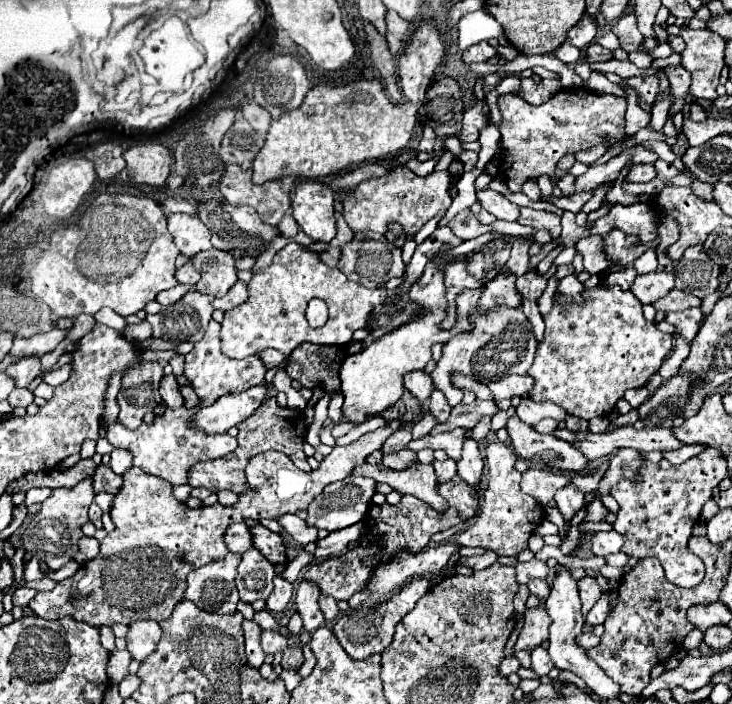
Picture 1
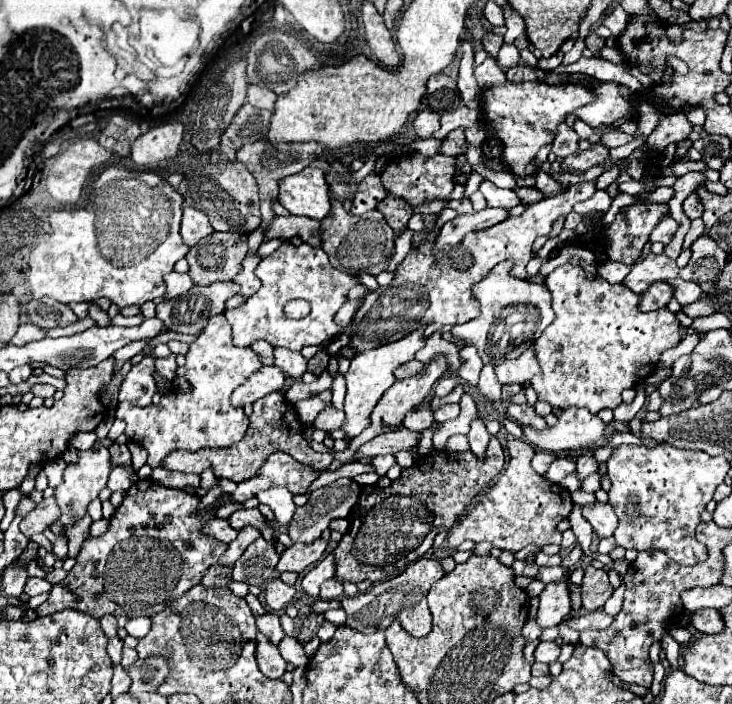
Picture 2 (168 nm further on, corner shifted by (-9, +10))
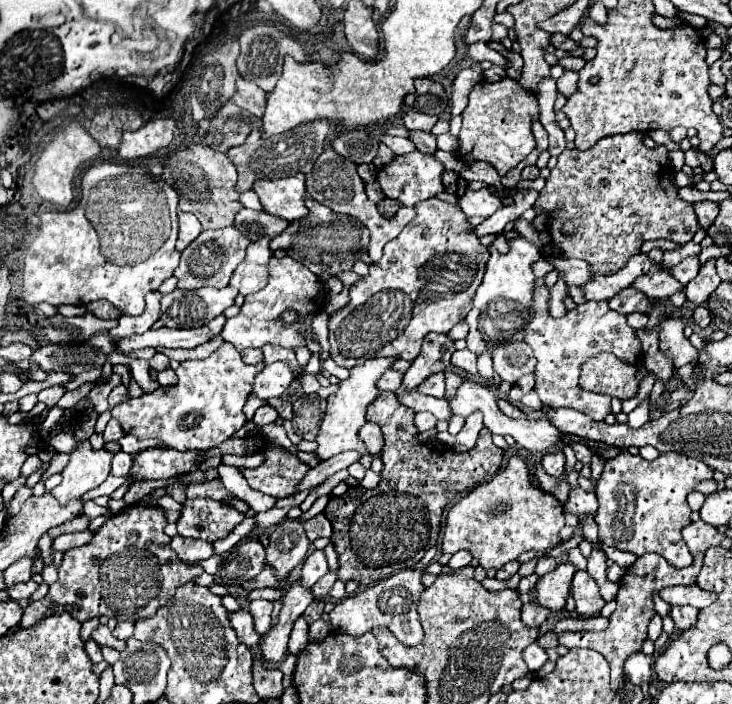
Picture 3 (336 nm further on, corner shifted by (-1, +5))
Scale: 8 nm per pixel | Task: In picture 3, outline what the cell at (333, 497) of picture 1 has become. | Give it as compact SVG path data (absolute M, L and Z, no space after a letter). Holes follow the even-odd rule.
M288 518L270 534L270 544L266 546L266 566L274 570L274 576L278 580L286 580L292 570L304 560L308 546L310 540L304 534L302 522Z

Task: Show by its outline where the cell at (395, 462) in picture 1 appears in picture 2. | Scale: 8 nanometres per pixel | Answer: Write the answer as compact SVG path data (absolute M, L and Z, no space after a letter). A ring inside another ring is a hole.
M382 455L382 457L374 457L372 459L372 465L376 467L376 473L378 475L386 475L388 469L396 463L396 457L394 455Z

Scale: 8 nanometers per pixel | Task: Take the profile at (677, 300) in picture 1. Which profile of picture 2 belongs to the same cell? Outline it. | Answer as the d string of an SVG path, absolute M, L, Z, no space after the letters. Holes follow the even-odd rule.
M664 281L654 283L646 293L642 293L640 309L642 309L642 311L662 309L662 307L666 307L666 303L672 299L672 295L674 295L674 287L670 287L668 283L664 283Z

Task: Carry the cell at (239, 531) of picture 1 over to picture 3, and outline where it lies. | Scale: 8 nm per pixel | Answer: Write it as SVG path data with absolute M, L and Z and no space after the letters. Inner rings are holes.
M174 536L170 540L172 550L176 552L178 560L192 564L192 562L200 562L212 556L212 544L210 542L202 542L202 540L190 540L190 538L182 538L182 536Z

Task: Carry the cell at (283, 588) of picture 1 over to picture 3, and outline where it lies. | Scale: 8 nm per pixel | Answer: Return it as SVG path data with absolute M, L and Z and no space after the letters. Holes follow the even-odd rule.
M254 600L250 602L250 614L254 618L254 628L260 636L264 636L272 626L272 602L268 600Z

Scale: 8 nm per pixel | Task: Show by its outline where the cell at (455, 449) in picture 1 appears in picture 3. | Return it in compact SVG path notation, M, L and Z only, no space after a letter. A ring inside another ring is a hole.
M342 452L326 462L320 462L316 468L310 468L306 472L306 476L302 478L302 482L298 484L298 490L296 492L302 492L302 490L308 490L308 488L316 488L320 486L328 476L332 476L334 472L342 470L342 468L348 468L352 462L358 462L360 460L360 454L358 452Z

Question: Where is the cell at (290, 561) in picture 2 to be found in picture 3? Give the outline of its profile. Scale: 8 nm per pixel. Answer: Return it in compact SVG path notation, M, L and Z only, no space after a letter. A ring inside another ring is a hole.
M266 566L256 578L252 578L252 580L248 580L248 582L242 584L242 588L244 588L246 592L252 592L252 590L256 590L256 588L280 588L280 586L284 586L284 582L276 580L274 570L268 568L268 566Z

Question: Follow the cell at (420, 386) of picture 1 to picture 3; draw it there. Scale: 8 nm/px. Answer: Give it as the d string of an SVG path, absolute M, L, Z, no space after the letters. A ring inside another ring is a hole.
M392 368L386 370L382 374L382 378L378 380L378 388L380 390L390 390L390 392L396 392L400 388L400 384L402 384L402 374L396 372L396 370L392 370Z

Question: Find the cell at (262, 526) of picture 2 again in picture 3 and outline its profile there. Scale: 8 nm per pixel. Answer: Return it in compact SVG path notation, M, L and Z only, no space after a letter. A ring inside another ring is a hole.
M194 498L184 502L176 526L178 536L182 538L216 542L226 538L242 520L244 514L224 502L212 498Z

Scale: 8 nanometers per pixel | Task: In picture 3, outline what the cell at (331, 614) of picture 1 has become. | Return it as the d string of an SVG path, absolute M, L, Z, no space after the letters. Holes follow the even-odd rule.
M328 572L326 576L322 576L316 584L314 584L314 588L312 588L312 592L314 592L314 598L326 598L328 596L328 592L330 592L330 588L332 588L332 584L338 580L338 576L334 574L334 572Z

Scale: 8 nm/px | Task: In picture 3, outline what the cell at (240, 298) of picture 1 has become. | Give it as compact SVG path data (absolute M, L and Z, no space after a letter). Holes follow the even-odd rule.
M258 238L256 242L250 242L246 258L232 274L230 286L234 286L242 296L258 292L266 286L268 260L272 258L272 250L268 244L270 244L270 238Z

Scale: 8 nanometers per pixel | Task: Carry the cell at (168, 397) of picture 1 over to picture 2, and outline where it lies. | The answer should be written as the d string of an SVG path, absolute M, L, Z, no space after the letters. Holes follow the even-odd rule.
M170 355L170 357L166 357L166 359L156 359L156 371L158 371L162 377L166 377L168 381L174 381L174 379L176 379L176 369L178 369L178 365L176 365L176 355Z

